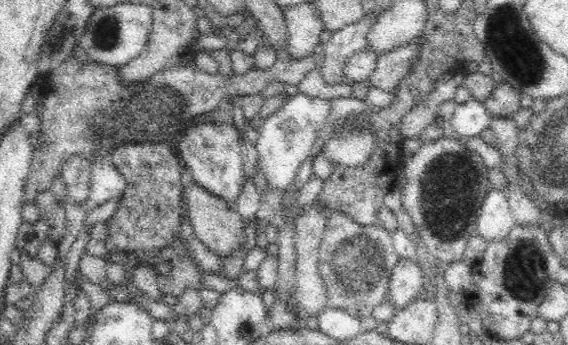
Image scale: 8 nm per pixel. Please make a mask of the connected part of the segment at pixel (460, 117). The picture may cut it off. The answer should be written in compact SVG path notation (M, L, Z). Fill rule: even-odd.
M471 98L465 104L458 104L450 118L458 137L470 140L478 138L489 126L490 115L484 103Z

